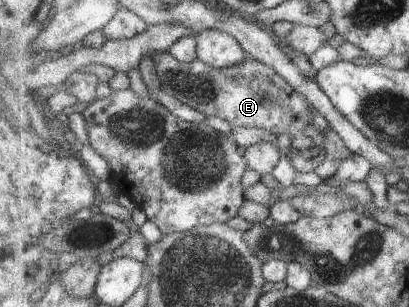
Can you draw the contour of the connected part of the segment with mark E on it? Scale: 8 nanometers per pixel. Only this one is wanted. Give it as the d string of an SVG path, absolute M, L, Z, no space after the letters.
M151 50L146 56L150 57L155 66L163 92L207 117L217 116L235 128L265 129L275 134L287 131L291 134L291 144L297 152L314 146L311 137L307 136L307 128L315 124L315 116L307 104L308 100L263 61L247 55L243 64L216 69L199 58L189 64L181 62L168 50Z

